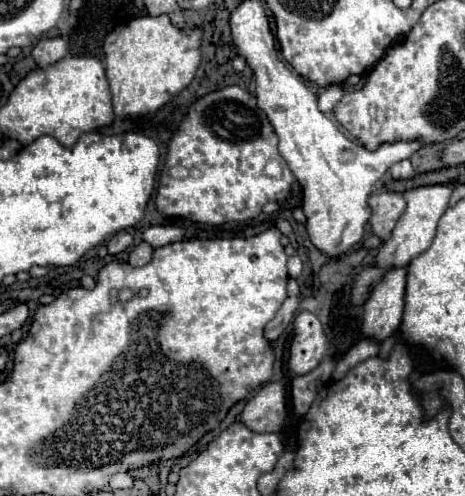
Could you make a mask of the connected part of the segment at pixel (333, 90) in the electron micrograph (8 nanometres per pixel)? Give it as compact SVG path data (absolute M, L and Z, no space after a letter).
M329 86L329 88L319 96L319 110L321 110L321 112L333 110L333 106L341 100L341 96L343 96L341 86Z

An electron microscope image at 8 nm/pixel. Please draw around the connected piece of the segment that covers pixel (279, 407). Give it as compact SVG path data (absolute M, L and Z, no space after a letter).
M281 382L265 384L241 412L241 422L251 432L279 432L285 418L285 386Z

